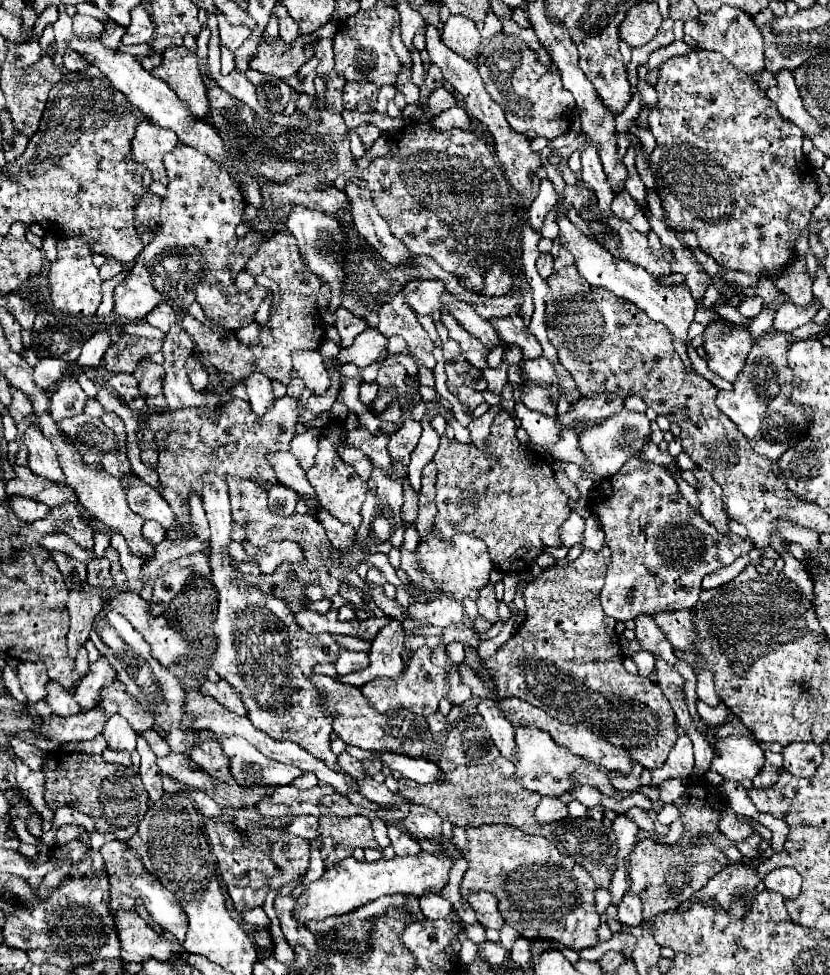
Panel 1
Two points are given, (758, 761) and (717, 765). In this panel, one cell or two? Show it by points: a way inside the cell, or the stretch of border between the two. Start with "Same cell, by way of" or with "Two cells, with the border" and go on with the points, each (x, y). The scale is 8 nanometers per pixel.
Same cell, by way of (738, 764)

